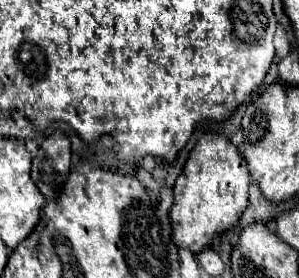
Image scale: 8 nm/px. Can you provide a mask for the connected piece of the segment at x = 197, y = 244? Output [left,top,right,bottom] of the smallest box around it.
[169,134,249,254]

